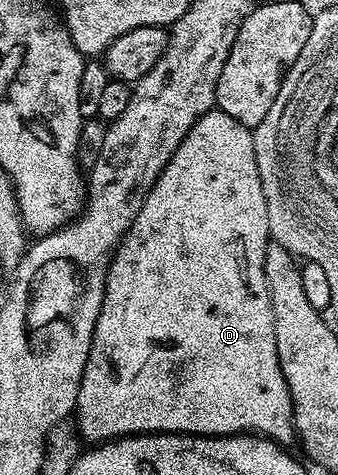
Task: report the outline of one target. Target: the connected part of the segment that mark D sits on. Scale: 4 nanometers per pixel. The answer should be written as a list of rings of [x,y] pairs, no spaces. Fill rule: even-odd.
[[[218,107],[210,109],[208,113],[201,115],[201,119],[197,119],[189,135],[185,135],[181,147],[173,151],[173,159],[169,159],[165,171],[161,171],[157,183],[143,201],[133,227],[123,236],[122,243],[111,259],[105,295],[101,311],[97,315],[93,343],[89,359],[85,363],[81,387],[77,391],[73,414],[74,424],[84,442],[114,441],[117,437],[133,437],[137,433],[192,433],[198,437],[230,437],[233,433],[254,433],[267,437],[270,441],[278,441],[284,447],[296,440],[293,403],[277,355],[277,339],[273,335],[273,307],[265,279],[265,251],[270,235],[265,191],[261,187],[252,130],[222,113]]]

